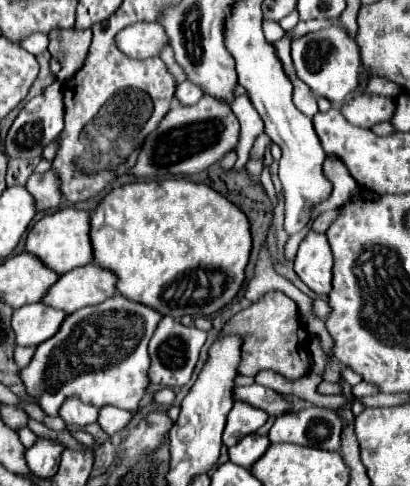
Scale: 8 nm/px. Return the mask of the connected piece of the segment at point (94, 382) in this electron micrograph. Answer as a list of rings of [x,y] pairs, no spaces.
[[[122,294],[112,296],[110,300],[98,304],[98,306],[86,306],[74,314],[70,314],[60,332],[56,336],[52,336],[50,340],[42,342],[36,348],[36,354],[30,362],[30,366],[26,366],[22,370],[22,380],[26,384],[26,390],[30,396],[34,396],[42,410],[50,416],[58,416],[58,410],[62,406],[62,402],[70,396],[78,396],[84,404],[92,404],[92,406],[118,406],[122,410],[136,410],[138,402],[142,400],[142,396],[148,392],[148,366],[150,366],[150,358],[148,358],[148,342],[160,322],[162,314],[154,312],[154,308],[126,300]]]

